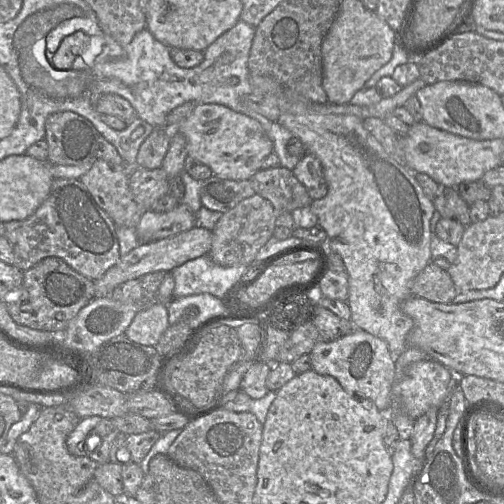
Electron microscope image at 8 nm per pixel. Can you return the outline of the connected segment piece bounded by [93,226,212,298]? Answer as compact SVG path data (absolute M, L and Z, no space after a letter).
M196 226L174 236L148 243L140 243L128 254L120 256L119 261L110 267L102 277L93 281L94 298L110 297L118 285L128 280L140 279L146 274L158 271L171 272L174 268L189 260L208 255L211 244L212 231Z

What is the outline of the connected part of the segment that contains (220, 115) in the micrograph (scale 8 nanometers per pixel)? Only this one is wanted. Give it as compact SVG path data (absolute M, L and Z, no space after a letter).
M199 104L199 105L197 105L194 108L194 110L192 111L192 113L187 118L185 118L183 121L181 121L174 130L171 130L171 131L178 131L185 136L186 141L187 141L187 155L188 156L195 158L198 161L200 161L201 163L208 166L211 169L213 175L215 175L221 179L250 180L261 169L261 165L262 165L262 162L264 161L264 159L273 152L273 143L269 139L265 130L263 129L263 127L257 120L255 120L247 115L244 115L242 113L236 112L226 106L219 105L219 104Z

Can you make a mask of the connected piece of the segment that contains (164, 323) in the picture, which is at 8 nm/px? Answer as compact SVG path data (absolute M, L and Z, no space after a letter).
M158 302L139 311L124 334L135 343L155 347L169 326L168 305Z

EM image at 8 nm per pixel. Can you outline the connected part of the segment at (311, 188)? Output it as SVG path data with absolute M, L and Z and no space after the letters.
M306 154L292 170L294 176L306 188L312 200L324 198L328 193L323 168L313 154Z

